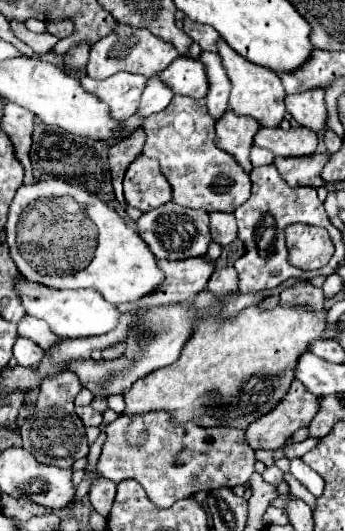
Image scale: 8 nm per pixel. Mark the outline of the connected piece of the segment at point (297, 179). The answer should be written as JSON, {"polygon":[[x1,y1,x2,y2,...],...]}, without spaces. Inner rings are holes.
{"polygon":[[309,155,303,157,277,157,275,167,279,169,281,177,289,185,311,185,311,187,321,187,323,179,317,173,317,159,309,159]]}

